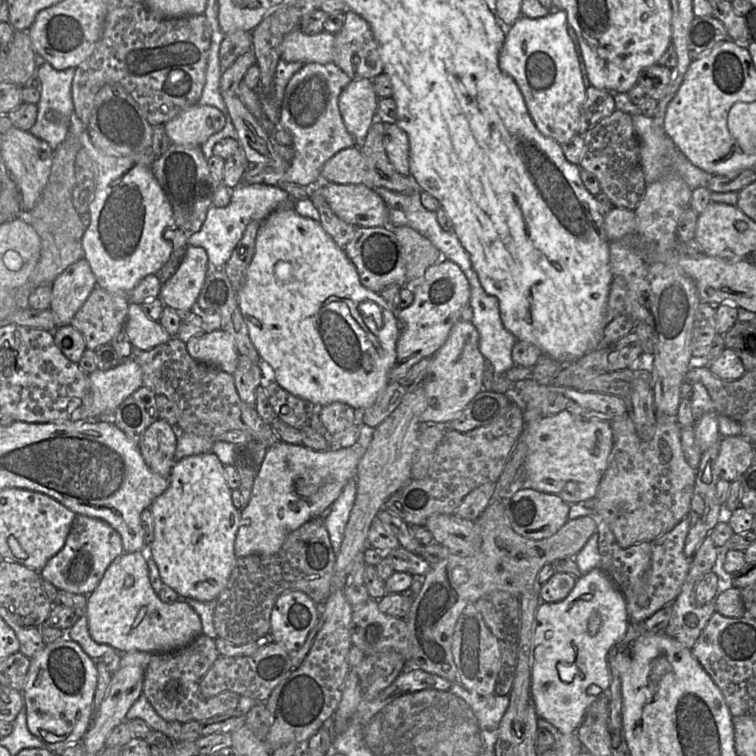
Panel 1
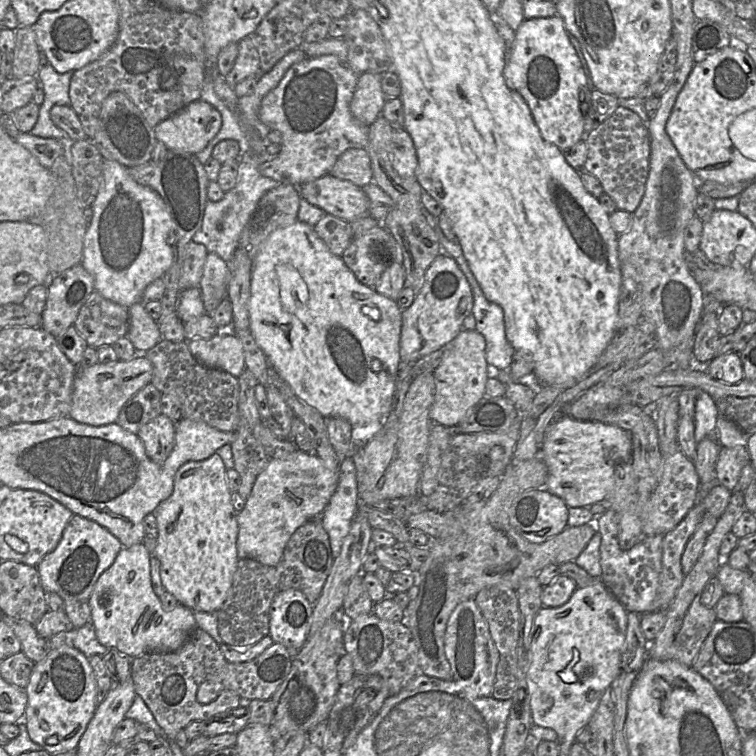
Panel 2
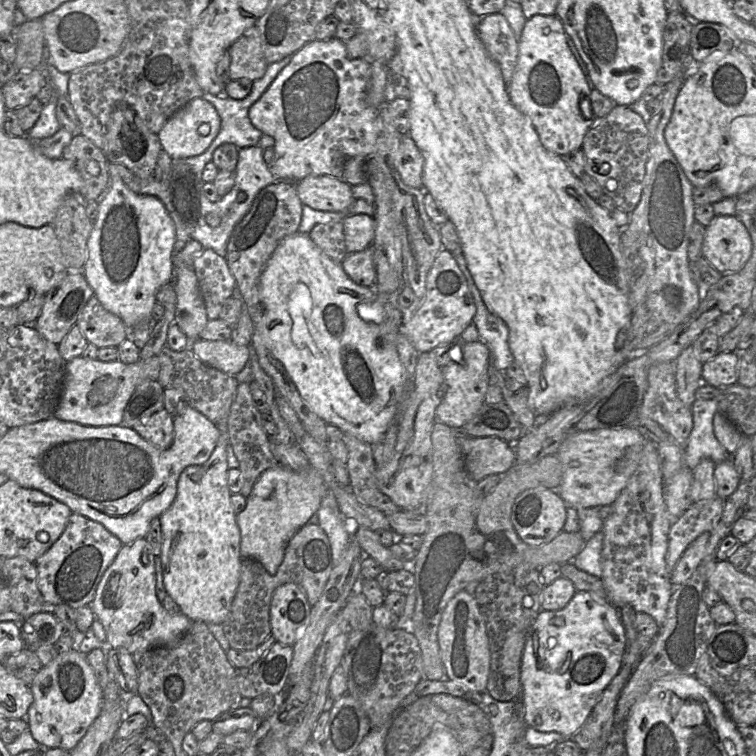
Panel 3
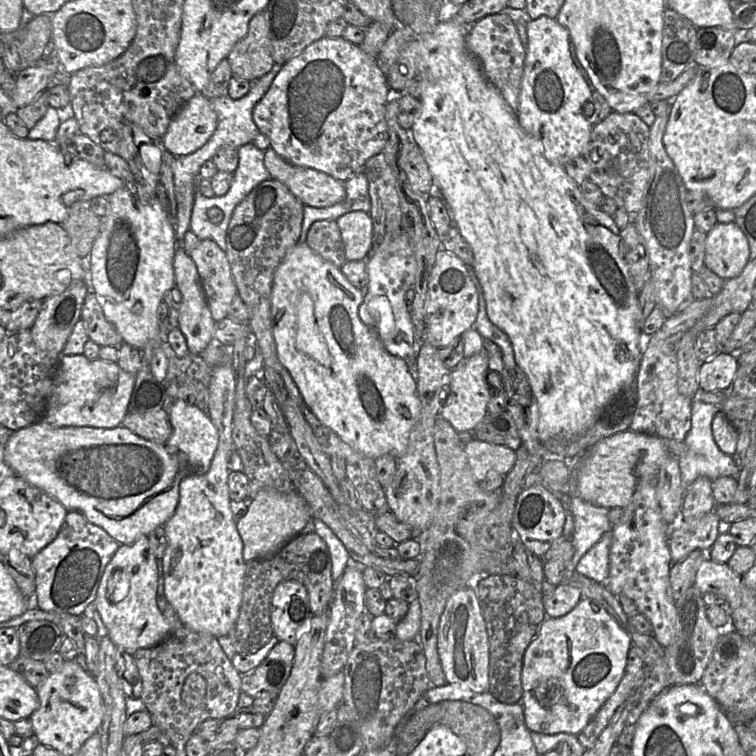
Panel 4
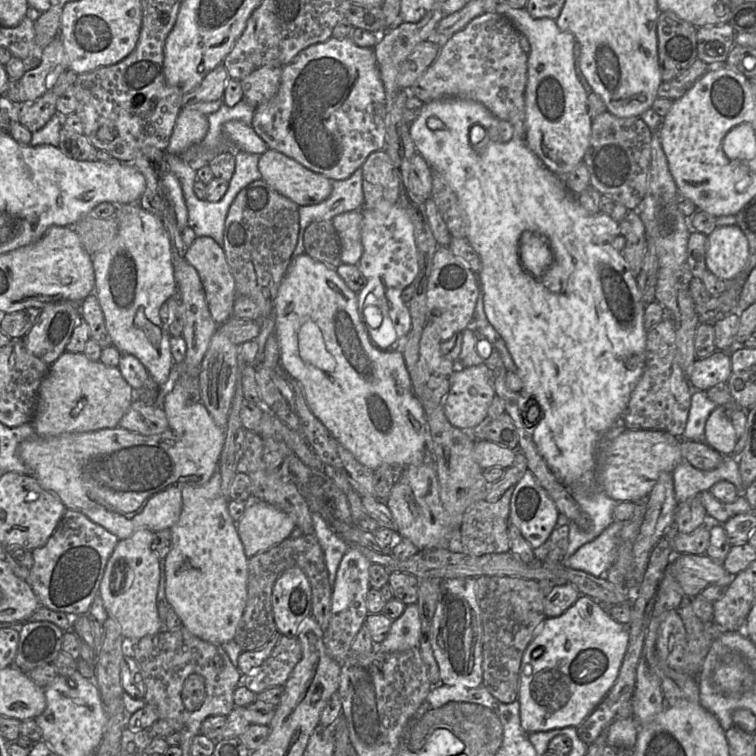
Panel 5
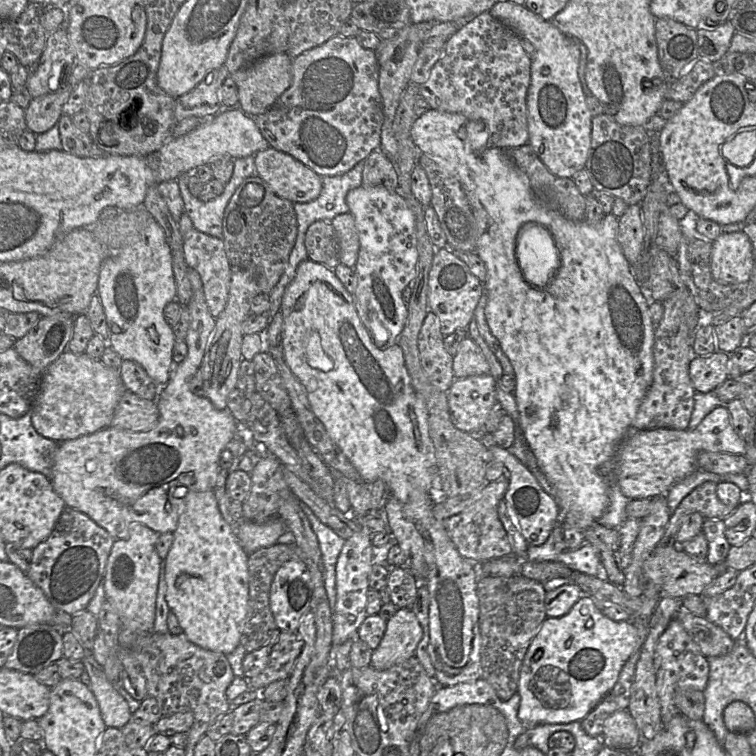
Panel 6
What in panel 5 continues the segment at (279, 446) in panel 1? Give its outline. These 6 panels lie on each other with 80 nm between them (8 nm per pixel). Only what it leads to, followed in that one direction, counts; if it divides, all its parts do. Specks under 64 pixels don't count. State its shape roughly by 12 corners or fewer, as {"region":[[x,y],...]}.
{"region":[[251,500],[237,522],[248,559],[282,543],[296,524]]}

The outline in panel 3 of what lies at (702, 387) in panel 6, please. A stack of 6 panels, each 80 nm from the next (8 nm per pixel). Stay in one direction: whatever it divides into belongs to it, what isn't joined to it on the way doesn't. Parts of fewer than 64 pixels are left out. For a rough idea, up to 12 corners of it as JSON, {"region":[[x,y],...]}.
{"region":[[736,352],[717,353],[702,365],[715,388],[737,383]]}

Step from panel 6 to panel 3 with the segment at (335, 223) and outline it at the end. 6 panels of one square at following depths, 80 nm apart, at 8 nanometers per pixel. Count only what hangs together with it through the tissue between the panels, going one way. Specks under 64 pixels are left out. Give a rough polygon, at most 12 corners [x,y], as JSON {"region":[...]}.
{"region":[[366,214],[342,220],[347,253],[371,246],[375,222]]}

